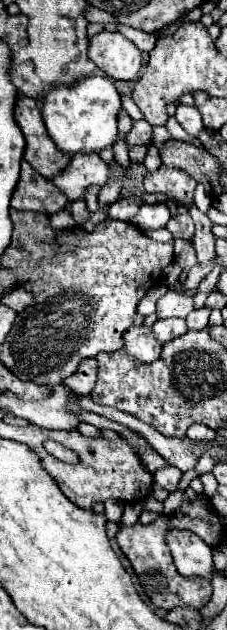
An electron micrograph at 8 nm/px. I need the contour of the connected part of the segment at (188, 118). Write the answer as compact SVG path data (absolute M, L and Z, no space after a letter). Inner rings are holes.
M177 106L177 114L175 114L177 122L183 126L185 132L197 136L203 130L203 122L201 122L201 114L197 110L197 106Z

